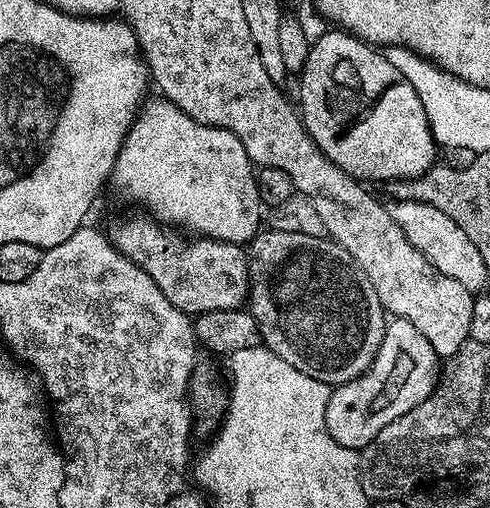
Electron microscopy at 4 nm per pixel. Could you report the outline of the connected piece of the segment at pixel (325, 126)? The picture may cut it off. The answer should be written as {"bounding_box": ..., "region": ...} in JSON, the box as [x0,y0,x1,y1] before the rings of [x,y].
{"bounding_box":[297,28,436,183],"region":[[[341,28],[331,30],[331,33],[322,33],[318,38],[313,38],[308,59],[297,78],[297,104],[300,106],[302,125],[310,138],[336,167],[363,183],[408,181],[411,177],[427,173],[430,166],[435,164],[436,146],[428,115],[424,115],[424,103],[420,103],[420,95],[416,95],[416,87],[412,87],[412,83],[408,83],[396,67],[392,67],[385,52]]]}

